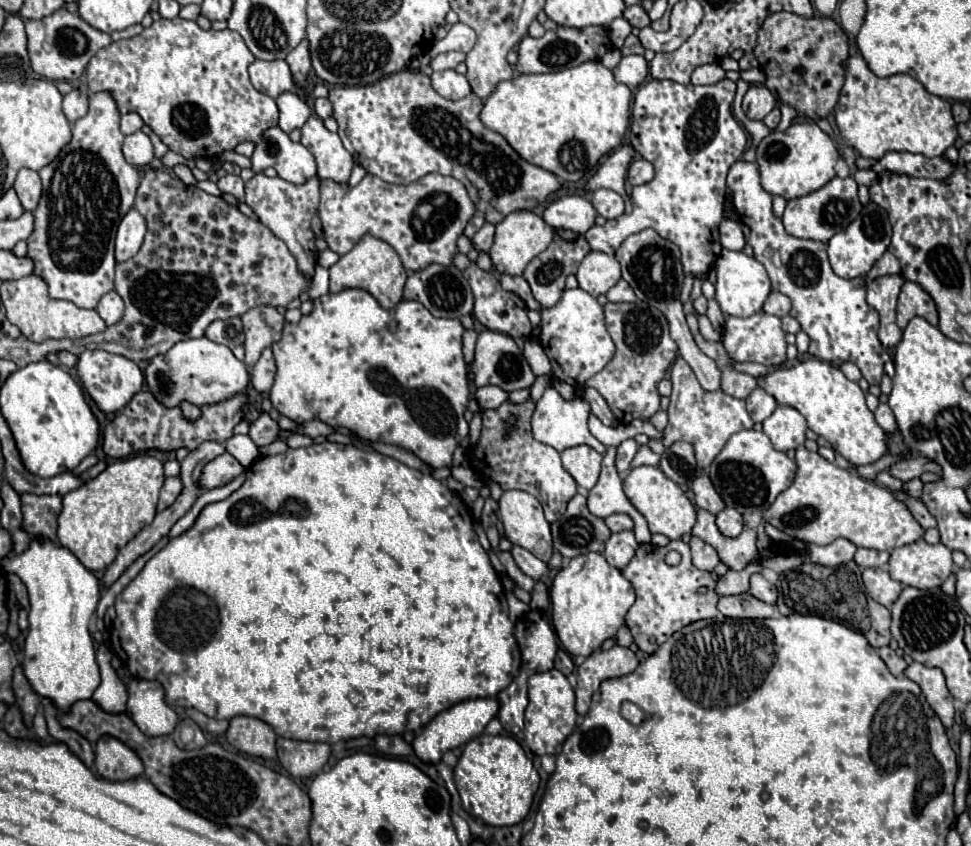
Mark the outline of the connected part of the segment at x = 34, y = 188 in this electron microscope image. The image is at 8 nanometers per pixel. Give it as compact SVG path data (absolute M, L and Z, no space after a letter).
M21 168L19 174L17 174L17 180L15 180L15 190L17 190L17 196L23 204L25 210L35 210L37 208L37 202L41 198L41 178L35 170L29 170L29 168Z

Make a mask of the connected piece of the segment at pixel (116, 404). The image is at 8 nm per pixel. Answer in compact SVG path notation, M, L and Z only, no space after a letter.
M85 350L83 354L79 354L75 368L84 390L89 392L97 408L105 414L123 410L131 402L133 394L141 392L143 388L143 372L139 370L139 366L119 354L109 354L105 350Z

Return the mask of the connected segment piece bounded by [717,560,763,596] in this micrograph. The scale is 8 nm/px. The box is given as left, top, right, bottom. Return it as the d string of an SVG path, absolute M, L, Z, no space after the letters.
M753 560L751 564L747 564L743 570L735 572L735 570L729 570L725 576L721 576L717 580L717 594L719 596L731 596L731 594L743 594L743 592L749 592L749 578L755 574L755 572L761 572L761 564L759 560Z

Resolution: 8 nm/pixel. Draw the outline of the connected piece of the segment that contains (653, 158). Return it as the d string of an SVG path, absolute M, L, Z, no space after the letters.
M727 78L711 86L683 86L673 80L641 84L633 100L631 144L655 166L655 178L633 188L631 214L607 220L603 226L591 226L585 232L591 250L611 256L627 236L653 228L679 246L687 274L707 276L717 254L721 254L717 226L723 220L727 170L741 158L748 141L745 129L733 118L733 98L735 82Z

